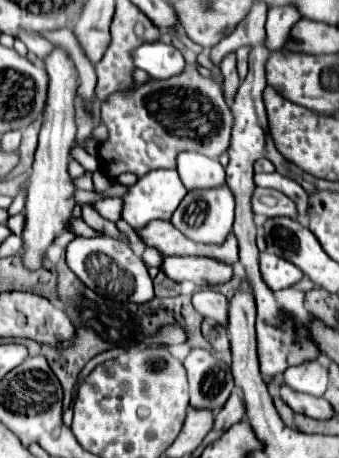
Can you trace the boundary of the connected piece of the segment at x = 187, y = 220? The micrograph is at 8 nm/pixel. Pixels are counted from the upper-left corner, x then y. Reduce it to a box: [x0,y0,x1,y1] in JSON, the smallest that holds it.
[172,184,234,244]

